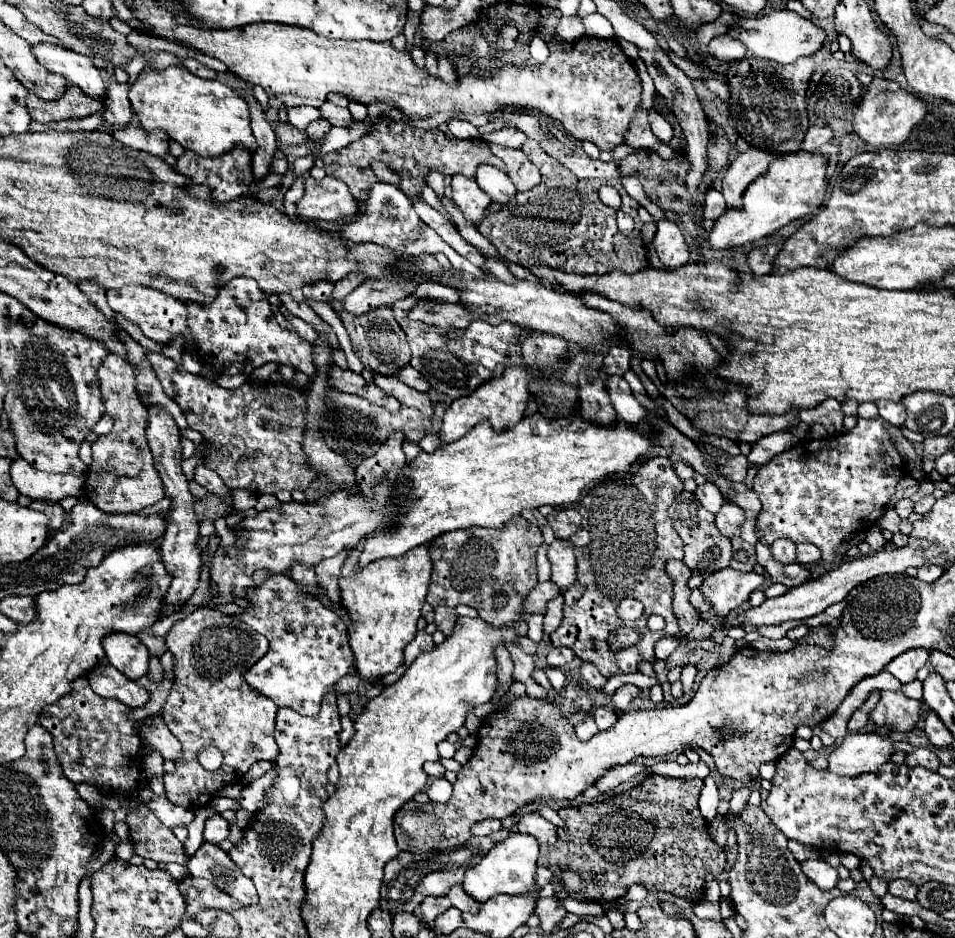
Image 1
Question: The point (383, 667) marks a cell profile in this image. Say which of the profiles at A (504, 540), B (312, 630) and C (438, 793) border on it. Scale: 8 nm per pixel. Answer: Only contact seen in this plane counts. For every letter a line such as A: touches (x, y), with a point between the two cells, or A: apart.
A: touches (430, 572)
B: touches (349, 645)
C: apart

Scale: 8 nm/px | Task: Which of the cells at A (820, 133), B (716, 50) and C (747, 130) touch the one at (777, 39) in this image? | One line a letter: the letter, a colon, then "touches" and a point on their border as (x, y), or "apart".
A: apart
B: touches (739, 41)
C: touches (778, 62)

